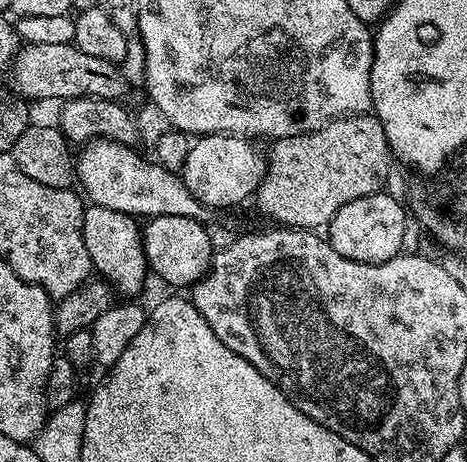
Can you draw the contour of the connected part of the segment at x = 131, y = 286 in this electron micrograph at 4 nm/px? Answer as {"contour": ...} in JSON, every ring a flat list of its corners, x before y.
{"contour":[[93,204,82,211,82,235,84,248,88,248,88,256,97,271,110,287,122,296,138,296,142,285,148,279,146,253,142,247,142,232,133,214,116,212,112,208,104,208]]}

